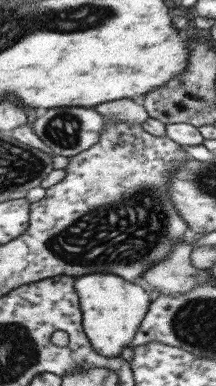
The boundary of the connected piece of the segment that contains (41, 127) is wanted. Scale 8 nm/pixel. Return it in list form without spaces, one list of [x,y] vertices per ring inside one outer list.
[[[58,106],[48,108],[45,114],[36,118],[31,129],[50,148],[53,156],[74,157],[99,140],[101,131],[105,129],[104,123],[105,119],[93,107]]]

